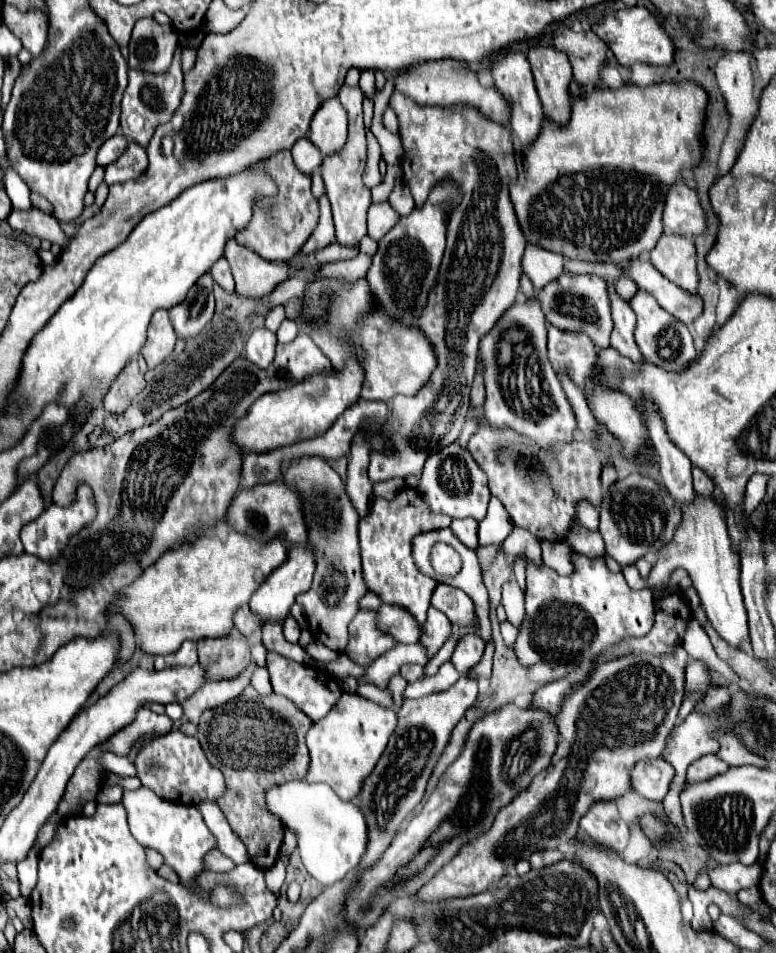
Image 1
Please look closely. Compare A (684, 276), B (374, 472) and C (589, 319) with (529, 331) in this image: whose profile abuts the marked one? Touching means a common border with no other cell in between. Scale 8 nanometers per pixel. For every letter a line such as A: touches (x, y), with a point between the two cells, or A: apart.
A: apart
B: touches (491, 329)
C: touches (541, 310)

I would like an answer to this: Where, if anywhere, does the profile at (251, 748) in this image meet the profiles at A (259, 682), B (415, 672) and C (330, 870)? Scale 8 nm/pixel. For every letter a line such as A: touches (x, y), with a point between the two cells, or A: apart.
A: touches (259, 692)
B: apart
C: touches (269, 808)

